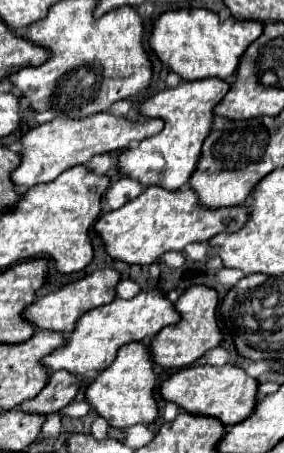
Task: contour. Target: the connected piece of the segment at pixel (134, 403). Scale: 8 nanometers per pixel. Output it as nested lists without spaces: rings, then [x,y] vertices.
[[[132,342],[118,350],[118,356],[114,358],[114,364],[110,364],[106,370],[102,370],[92,384],[84,390],[86,402],[92,406],[92,410],[106,418],[110,426],[114,428],[128,428],[134,424],[150,424],[158,416],[156,406],[156,376],[154,376],[154,364],[152,356],[144,342]]]

